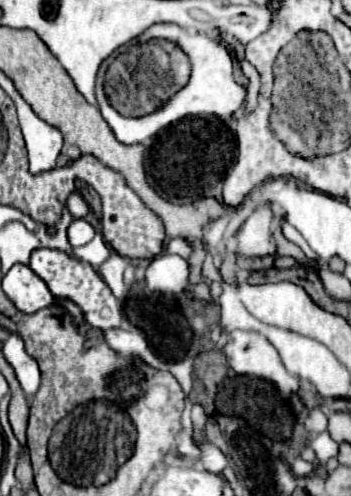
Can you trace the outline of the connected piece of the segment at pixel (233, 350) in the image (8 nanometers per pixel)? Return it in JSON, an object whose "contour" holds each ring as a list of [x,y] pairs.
{"contour":[[[234,330],[228,336],[230,340],[228,346],[224,348],[224,354],[234,372],[270,380],[280,388],[286,386],[290,386],[292,390],[298,388],[296,386],[298,382],[286,372],[286,368],[278,358],[278,352],[274,350],[274,346],[270,346],[270,342],[262,334]]]}

